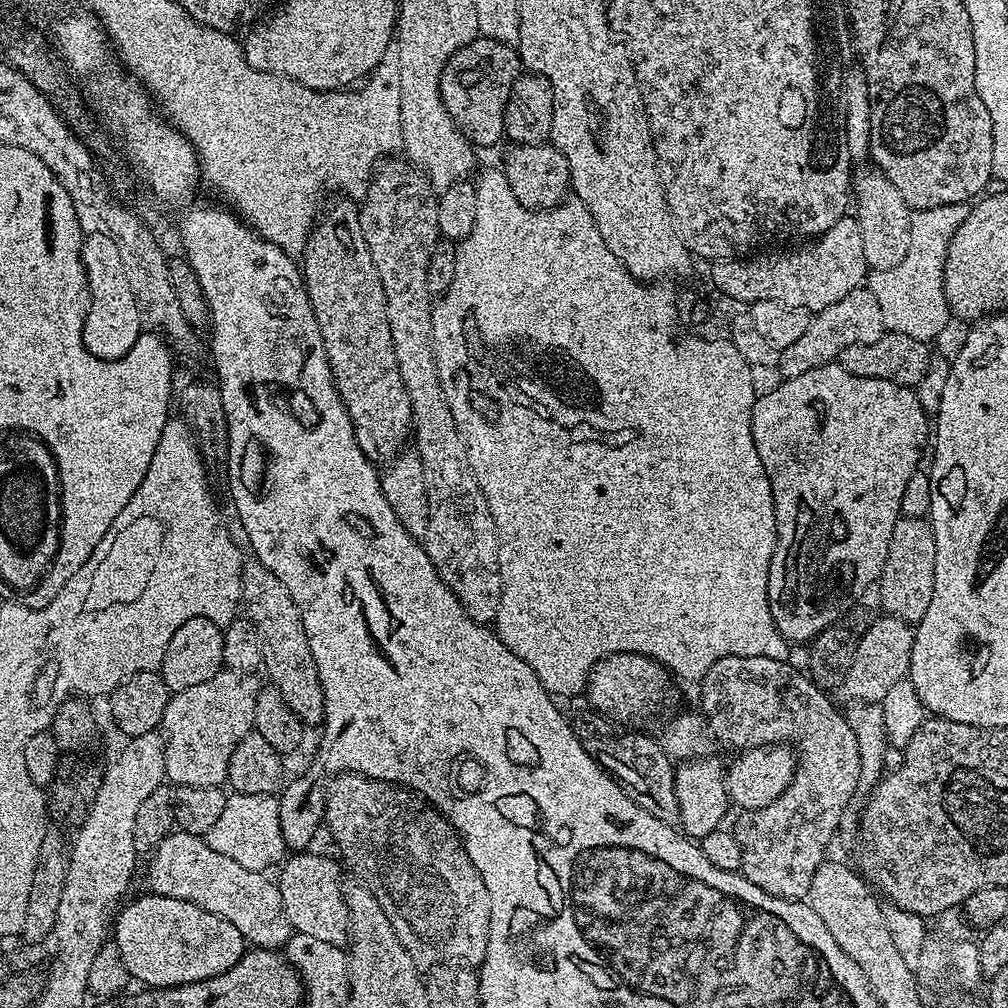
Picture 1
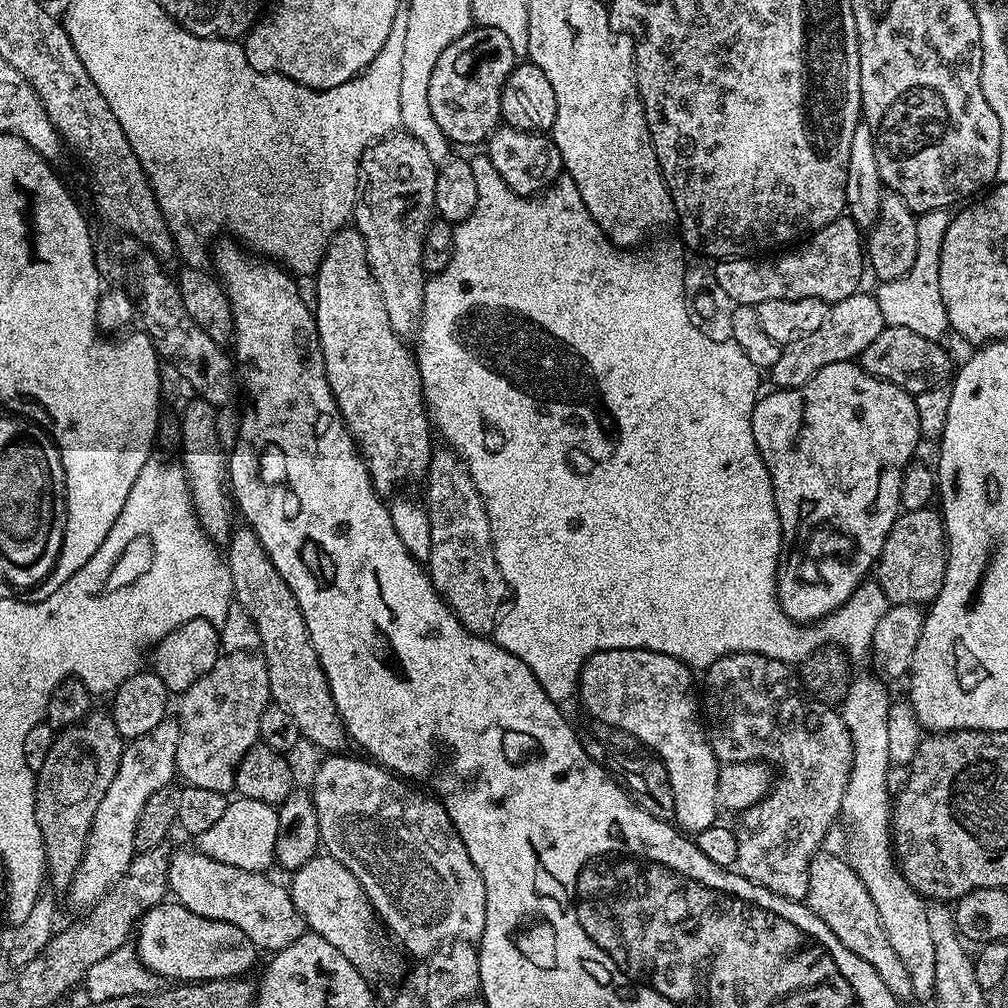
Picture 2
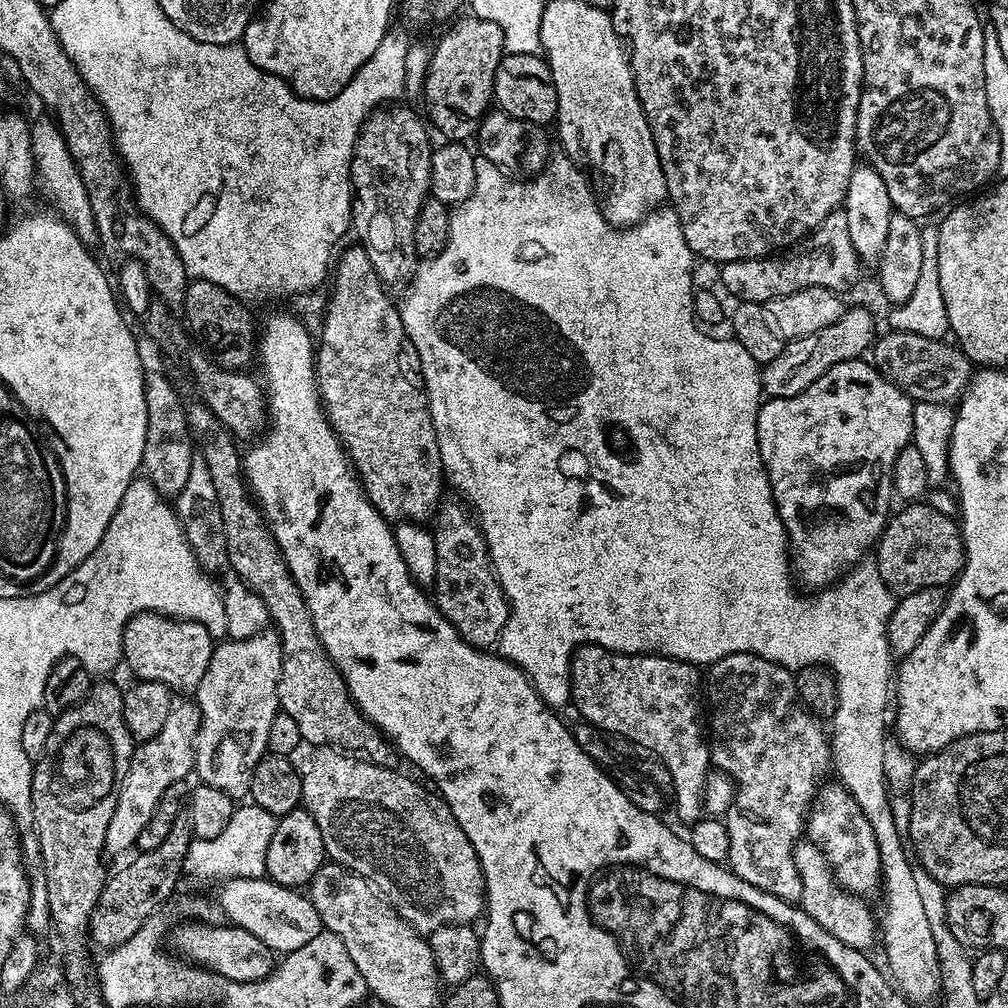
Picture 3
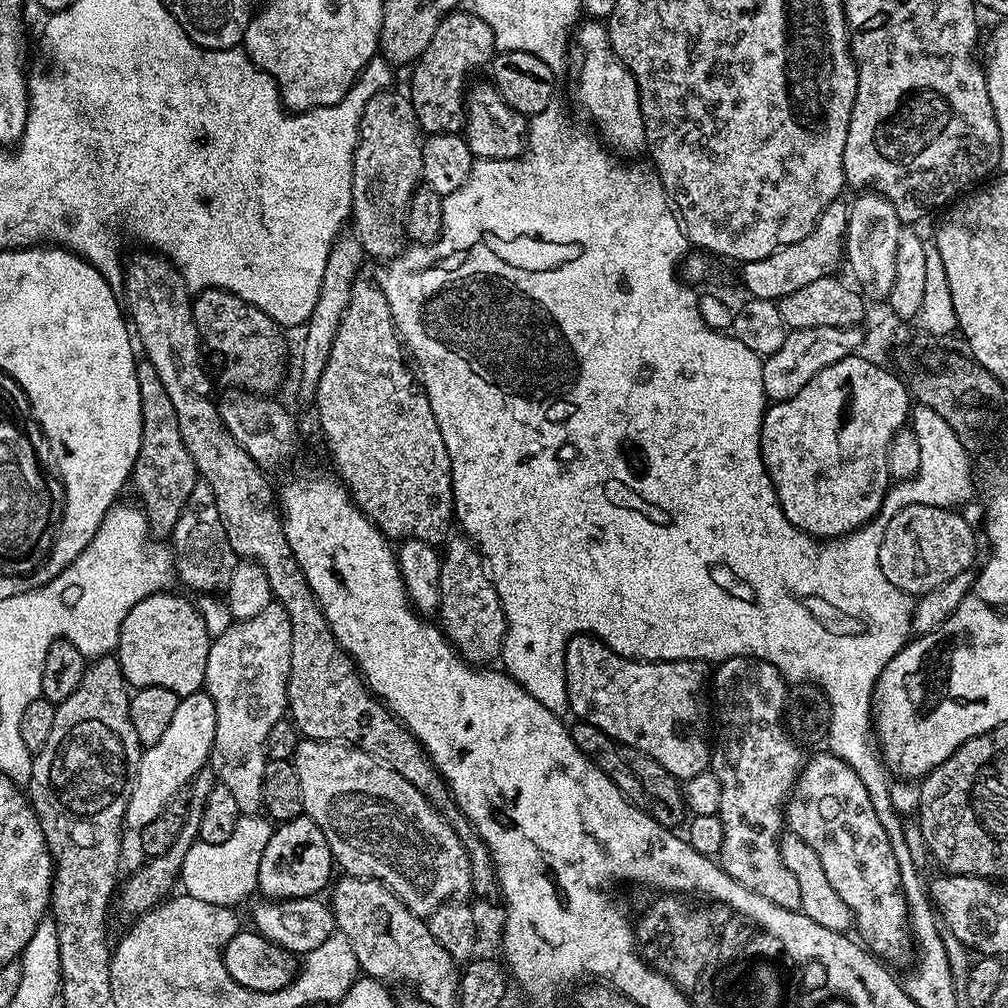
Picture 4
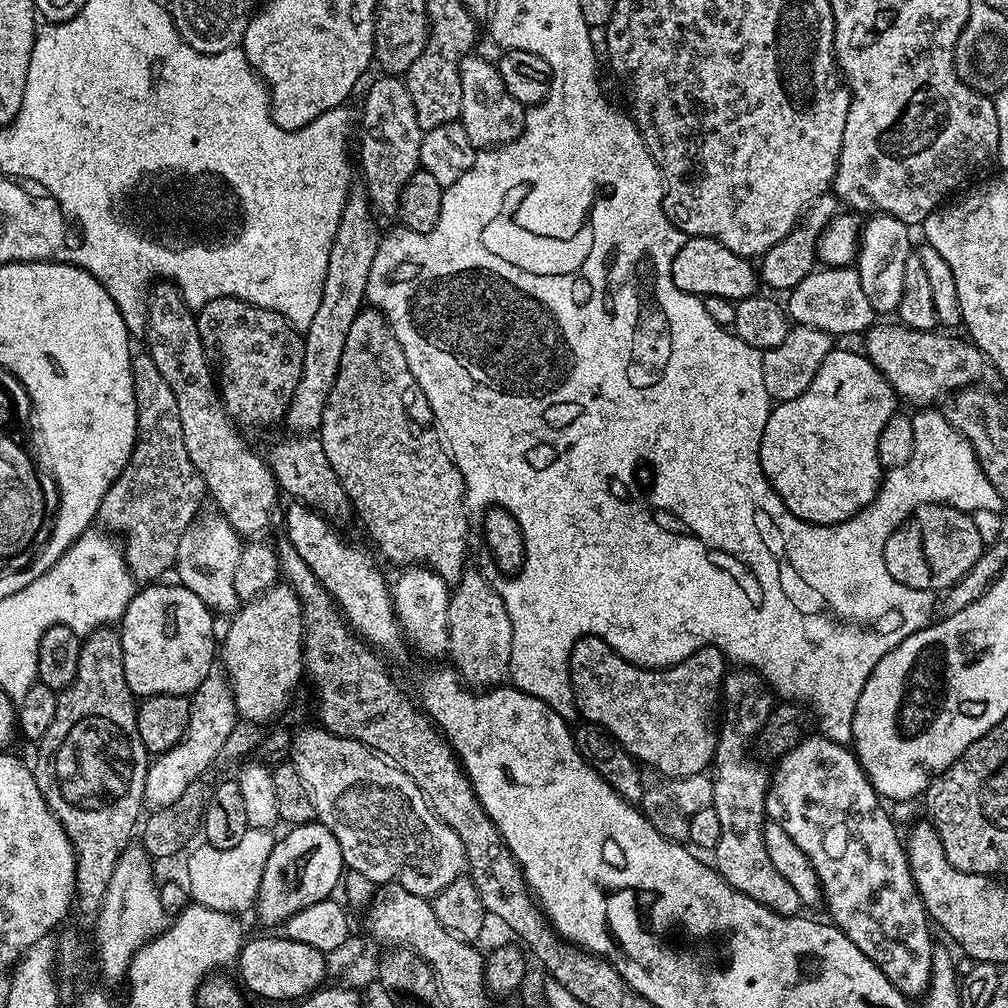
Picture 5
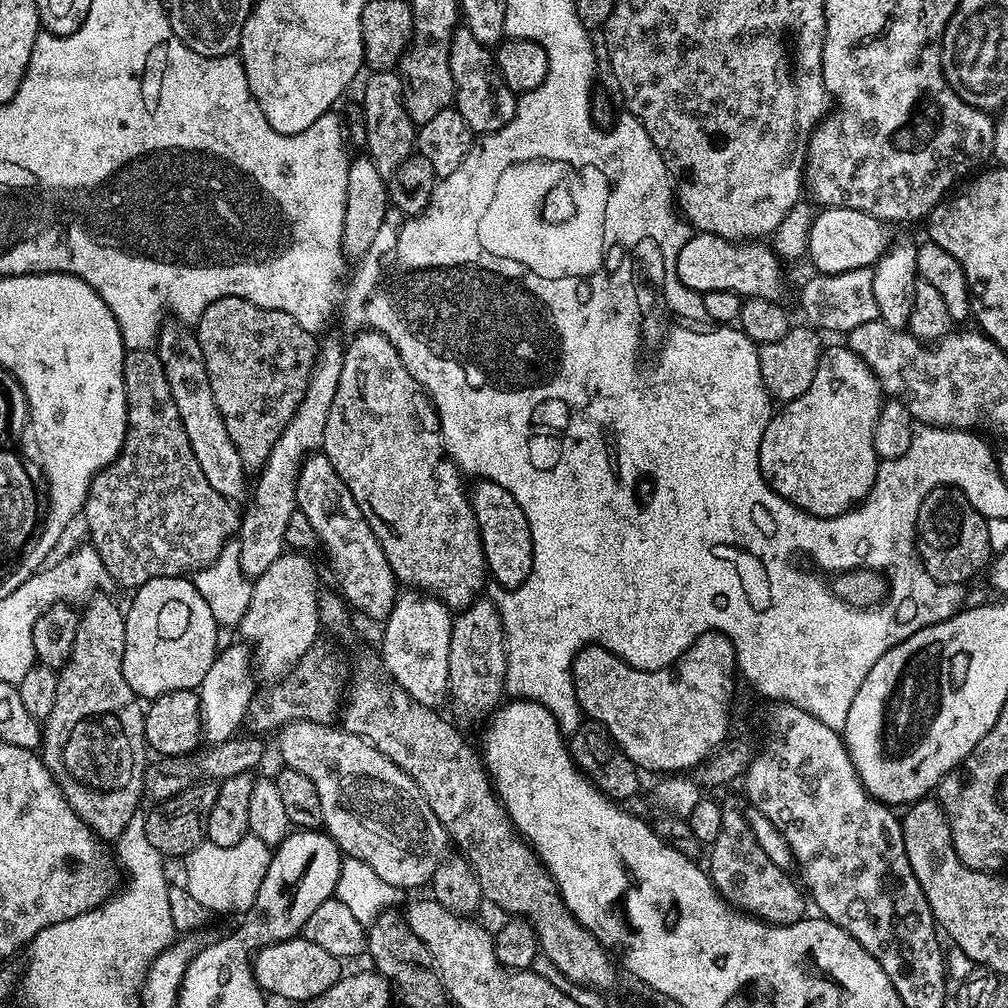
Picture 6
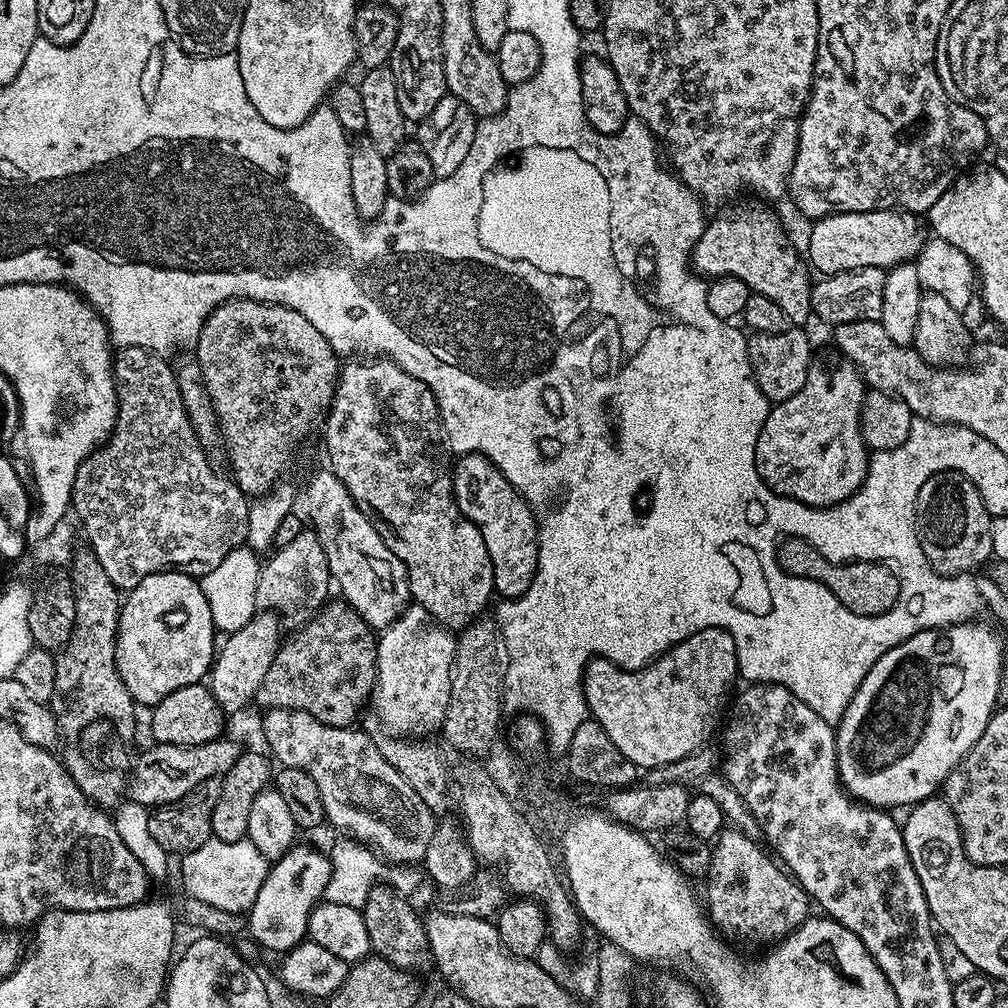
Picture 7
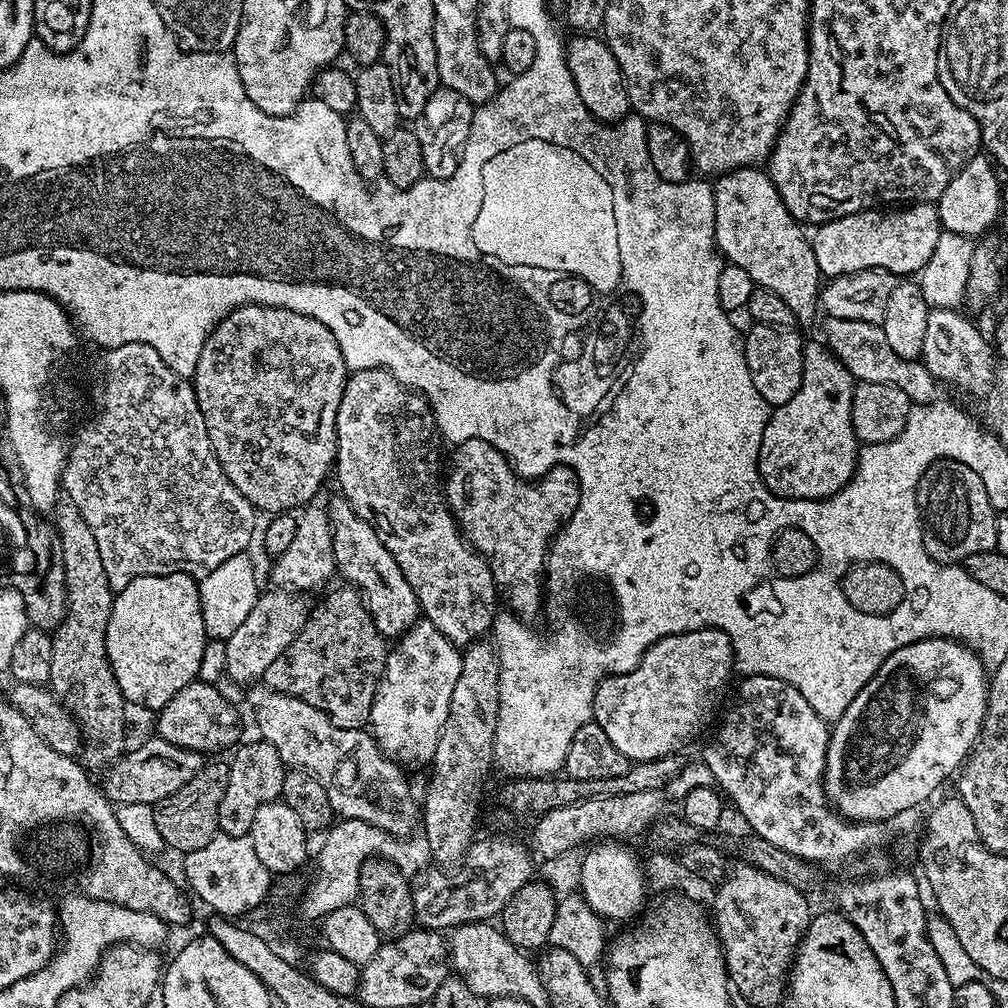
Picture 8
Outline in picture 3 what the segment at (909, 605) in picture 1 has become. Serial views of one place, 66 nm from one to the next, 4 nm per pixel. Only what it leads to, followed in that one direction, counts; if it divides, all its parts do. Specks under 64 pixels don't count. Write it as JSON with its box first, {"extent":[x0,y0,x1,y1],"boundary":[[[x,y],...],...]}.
{"extent":[874,502,964,594],"boundary":[[[912,502],[901,508],[904,509],[900,513],[897,511],[889,519],[874,548],[876,568],[886,586],[894,594],[903,594],[917,592],[923,588],[944,588],[951,585],[964,566],[964,539],[960,536],[959,523],[953,517],[951,520],[946,513],[931,508],[928,502]]]}

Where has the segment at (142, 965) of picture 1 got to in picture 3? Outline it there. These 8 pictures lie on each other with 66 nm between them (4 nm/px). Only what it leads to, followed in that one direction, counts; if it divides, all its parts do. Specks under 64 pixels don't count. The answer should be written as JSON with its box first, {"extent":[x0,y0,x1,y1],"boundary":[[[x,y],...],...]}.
{"extent":[170,922,274,982],"boundary":[[[180,922],[180,925],[177,928],[175,925],[170,932],[171,951],[179,959],[187,960],[189,964],[222,974],[226,979],[234,982],[254,982],[272,973],[274,967],[272,949],[258,942],[258,938],[250,934],[250,930],[242,930],[235,926],[216,927],[220,926],[213,926],[208,922]]]}

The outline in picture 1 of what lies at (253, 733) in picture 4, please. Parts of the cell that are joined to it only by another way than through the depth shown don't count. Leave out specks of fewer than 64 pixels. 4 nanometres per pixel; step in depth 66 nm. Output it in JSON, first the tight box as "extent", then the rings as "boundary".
{"extent":[164,670,257,788],"boundary":[[[221,670],[199,686],[169,695],[164,711],[164,774],[173,785],[219,788],[228,779],[230,754],[234,746],[254,728],[257,677]]]}

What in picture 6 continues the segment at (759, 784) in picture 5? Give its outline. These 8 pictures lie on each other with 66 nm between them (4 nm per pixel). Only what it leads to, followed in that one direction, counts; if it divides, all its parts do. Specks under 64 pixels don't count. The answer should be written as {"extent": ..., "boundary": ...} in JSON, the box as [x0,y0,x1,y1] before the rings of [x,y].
{"extent":[707,807,806,924],"boundary":[[[722,807],[722,831],[718,838],[714,838],[707,852],[708,877],[712,879],[712,885],[721,898],[731,907],[739,908],[741,912],[756,916],[768,924],[792,924],[805,915],[806,896],[801,885],[795,879],[792,881],[785,869],[774,866],[774,862],[766,858],[754,838],[754,830],[750,830],[750,822],[743,807]]]}

